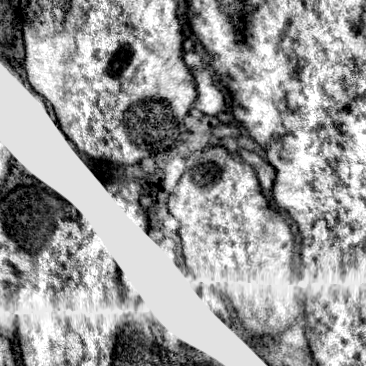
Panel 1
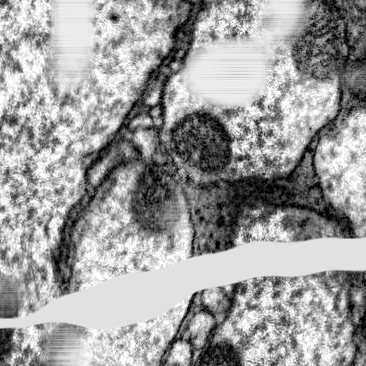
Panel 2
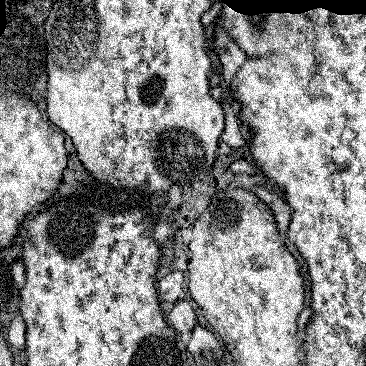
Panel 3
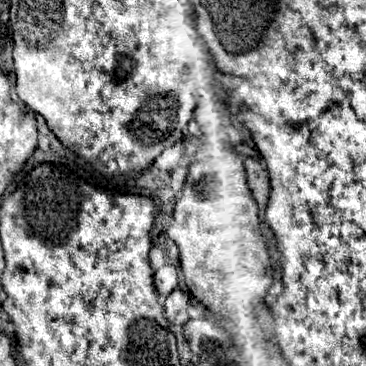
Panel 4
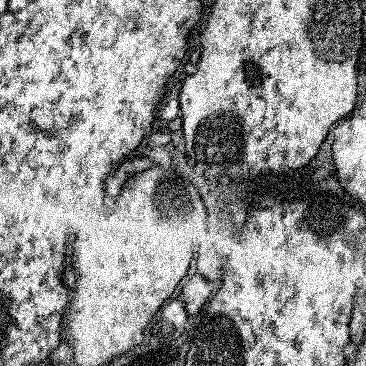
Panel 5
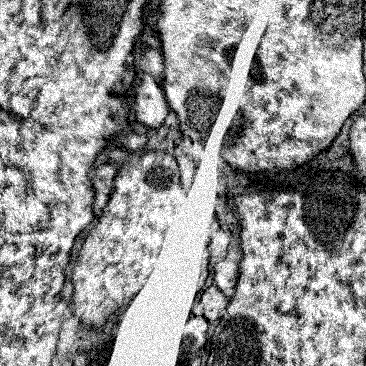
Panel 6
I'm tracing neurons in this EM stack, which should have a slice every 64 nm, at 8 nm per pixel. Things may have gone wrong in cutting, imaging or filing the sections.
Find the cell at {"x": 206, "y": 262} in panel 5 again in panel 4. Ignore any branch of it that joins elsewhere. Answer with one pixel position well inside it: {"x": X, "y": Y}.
{"x": 166, "y": 278}

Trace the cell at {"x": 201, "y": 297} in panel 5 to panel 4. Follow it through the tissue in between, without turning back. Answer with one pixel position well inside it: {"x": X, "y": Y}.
{"x": 176, "y": 307}

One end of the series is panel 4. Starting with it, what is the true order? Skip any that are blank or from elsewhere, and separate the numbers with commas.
4, 6, 1, 3, 5, 2

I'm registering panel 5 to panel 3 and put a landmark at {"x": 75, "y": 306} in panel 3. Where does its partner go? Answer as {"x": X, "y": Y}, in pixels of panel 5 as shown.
{"x": 300, "y": 285}

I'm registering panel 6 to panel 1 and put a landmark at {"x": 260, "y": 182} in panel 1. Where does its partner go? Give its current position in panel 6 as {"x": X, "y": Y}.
{"x": 108, "y": 192}

